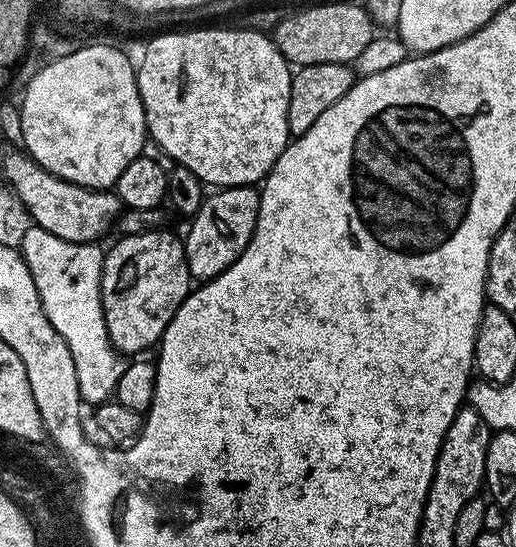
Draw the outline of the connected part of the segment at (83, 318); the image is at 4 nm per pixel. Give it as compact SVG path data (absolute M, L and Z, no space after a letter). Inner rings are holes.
M39 227L28 229L18 248L38 287L46 319L50 319L54 331L58 331L70 347L81 402L89 407L104 404L115 394L126 364L125 354L119 353L110 343L102 311L100 272L104 269L104 253L96 253L95 244L75 245Z

